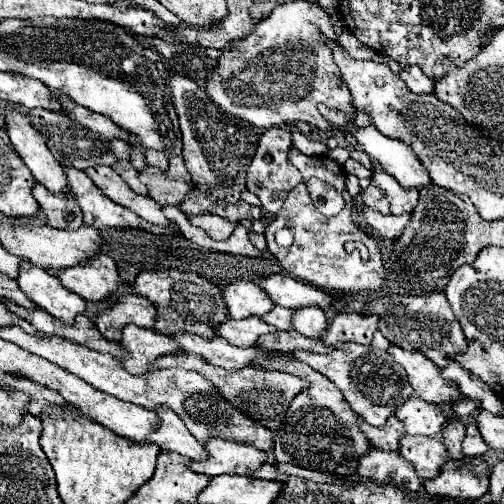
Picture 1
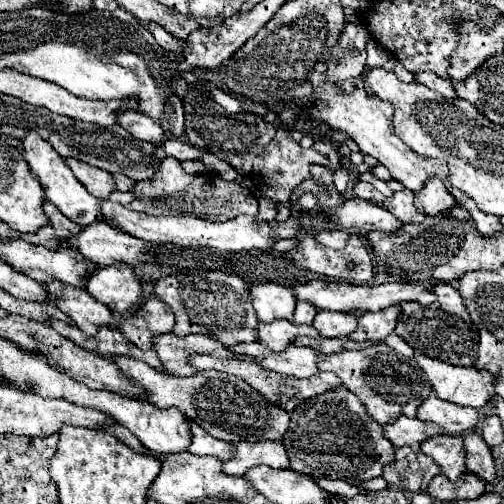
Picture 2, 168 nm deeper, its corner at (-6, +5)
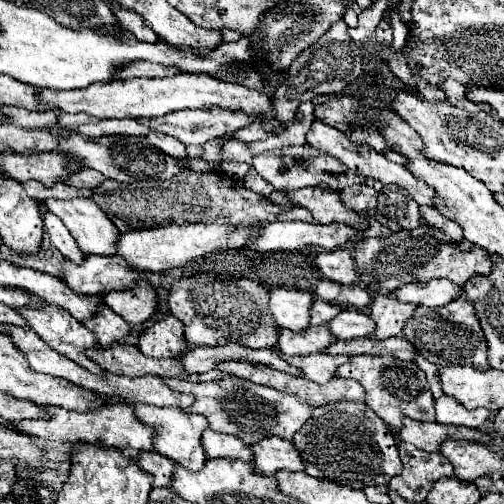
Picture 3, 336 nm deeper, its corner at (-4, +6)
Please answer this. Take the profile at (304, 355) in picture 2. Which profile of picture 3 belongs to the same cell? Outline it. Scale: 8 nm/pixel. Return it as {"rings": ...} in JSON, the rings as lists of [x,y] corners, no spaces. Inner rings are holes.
{"rings":[[[316,352],[316,354],[306,354],[306,356],[290,356],[284,360],[300,368],[304,378],[318,382],[318,384],[326,384],[330,378],[336,376],[336,368],[348,362],[350,356],[330,356],[324,352]]]}

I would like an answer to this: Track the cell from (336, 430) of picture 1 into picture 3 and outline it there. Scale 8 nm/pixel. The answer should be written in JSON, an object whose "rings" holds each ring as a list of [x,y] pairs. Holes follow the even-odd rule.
{"rings":[[[330,402],[312,410],[312,418],[294,434],[292,444],[302,456],[304,470],[310,476],[334,480],[336,484],[350,488],[366,488],[374,484],[388,484],[394,474],[402,472],[402,462],[398,458],[398,446],[392,430],[376,416],[364,402]]]}

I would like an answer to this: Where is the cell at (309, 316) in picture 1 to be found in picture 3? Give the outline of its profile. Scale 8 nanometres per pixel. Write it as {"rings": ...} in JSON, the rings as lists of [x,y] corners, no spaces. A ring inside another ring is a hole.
{"rings":[[[342,310],[334,320],[328,322],[330,332],[338,340],[352,340],[370,336],[370,330],[374,330],[374,322],[370,322],[368,314],[358,310]]]}

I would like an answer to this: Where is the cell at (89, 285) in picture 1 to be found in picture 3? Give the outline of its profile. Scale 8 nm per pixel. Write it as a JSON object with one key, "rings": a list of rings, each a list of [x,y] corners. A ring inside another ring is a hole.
{"rings":[[[140,280],[138,286],[130,290],[112,290],[102,294],[106,306],[110,306],[118,316],[126,318],[126,322],[140,324],[146,322],[156,310],[156,292],[148,282]]]}

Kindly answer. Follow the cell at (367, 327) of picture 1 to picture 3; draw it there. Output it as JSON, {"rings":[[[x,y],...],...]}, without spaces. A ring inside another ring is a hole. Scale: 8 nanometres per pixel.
{"rings":[[[376,294],[370,306],[370,318],[376,324],[372,336],[378,340],[390,338],[390,336],[402,336],[402,326],[406,318],[414,314],[414,308],[416,308],[414,304],[406,304],[396,298]]]}

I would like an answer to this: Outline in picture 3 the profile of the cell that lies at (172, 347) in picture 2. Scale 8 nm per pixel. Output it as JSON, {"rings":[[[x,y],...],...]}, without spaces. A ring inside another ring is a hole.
{"rings":[[[228,342],[226,346],[196,346],[196,348],[188,348],[188,350],[182,352],[180,360],[182,360],[182,366],[184,366],[184,370],[188,374],[208,372],[218,362],[224,362],[224,360],[240,360],[240,362],[252,362],[252,364],[278,368],[282,372],[300,376],[298,370],[294,370],[294,366],[290,366],[280,356],[276,356],[274,350],[268,350],[268,348],[252,350],[252,348],[240,346],[236,342]]]}

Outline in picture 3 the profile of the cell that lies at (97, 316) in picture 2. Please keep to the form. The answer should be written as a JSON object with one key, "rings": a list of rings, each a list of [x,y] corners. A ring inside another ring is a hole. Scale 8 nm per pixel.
{"rings":[[[104,302],[96,308],[94,316],[86,322],[82,322],[90,332],[96,334],[98,344],[102,348],[110,346],[112,342],[120,342],[128,332],[130,332],[130,324],[124,322],[116,312],[112,312]]]}

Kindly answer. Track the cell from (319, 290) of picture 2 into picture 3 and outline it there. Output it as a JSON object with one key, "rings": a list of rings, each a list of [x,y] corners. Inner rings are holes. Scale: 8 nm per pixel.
{"rings":[[[430,280],[430,282],[410,282],[400,288],[396,288],[390,296],[402,302],[412,302],[416,306],[430,306],[438,308],[446,302],[462,296],[462,288],[454,286],[446,280]]]}

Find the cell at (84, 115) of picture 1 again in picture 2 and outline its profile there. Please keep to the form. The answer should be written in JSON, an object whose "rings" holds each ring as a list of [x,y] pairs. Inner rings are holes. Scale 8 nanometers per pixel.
{"rings":[[[122,111],[118,113],[118,121],[120,127],[124,127],[128,133],[132,133],[136,139],[142,141],[150,141],[154,145],[162,145],[168,135],[166,131],[160,127],[160,123],[156,123],[156,119],[142,115],[142,111]]]}

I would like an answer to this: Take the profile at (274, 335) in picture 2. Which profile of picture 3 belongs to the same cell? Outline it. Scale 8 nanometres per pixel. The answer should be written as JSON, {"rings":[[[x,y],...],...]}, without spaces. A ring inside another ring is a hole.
{"rings":[[[310,326],[302,332],[280,330],[276,348],[284,352],[286,356],[302,356],[302,354],[312,354],[312,352],[322,352],[334,340],[336,338],[330,336],[328,326],[314,326],[314,328]]]}

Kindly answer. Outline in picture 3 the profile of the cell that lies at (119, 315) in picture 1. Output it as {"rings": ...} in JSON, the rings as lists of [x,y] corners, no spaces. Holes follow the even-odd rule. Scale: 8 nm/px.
{"rings":[[[172,314],[156,320],[152,328],[146,328],[138,338],[140,352],[152,358],[178,358],[178,354],[186,350],[186,346],[184,326]]]}

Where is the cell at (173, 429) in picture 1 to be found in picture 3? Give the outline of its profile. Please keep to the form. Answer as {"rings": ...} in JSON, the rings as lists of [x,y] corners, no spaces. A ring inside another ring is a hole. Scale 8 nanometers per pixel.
{"rings":[[[210,428],[202,434],[202,448],[208,458],[230,458],[230,460],[250,460],[250,446],[240,438],[212,432]]]}

